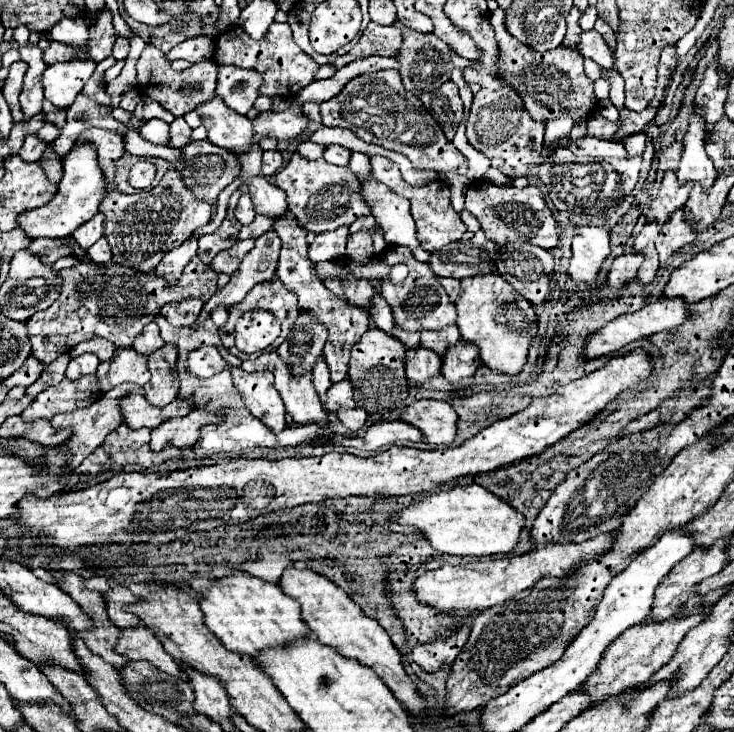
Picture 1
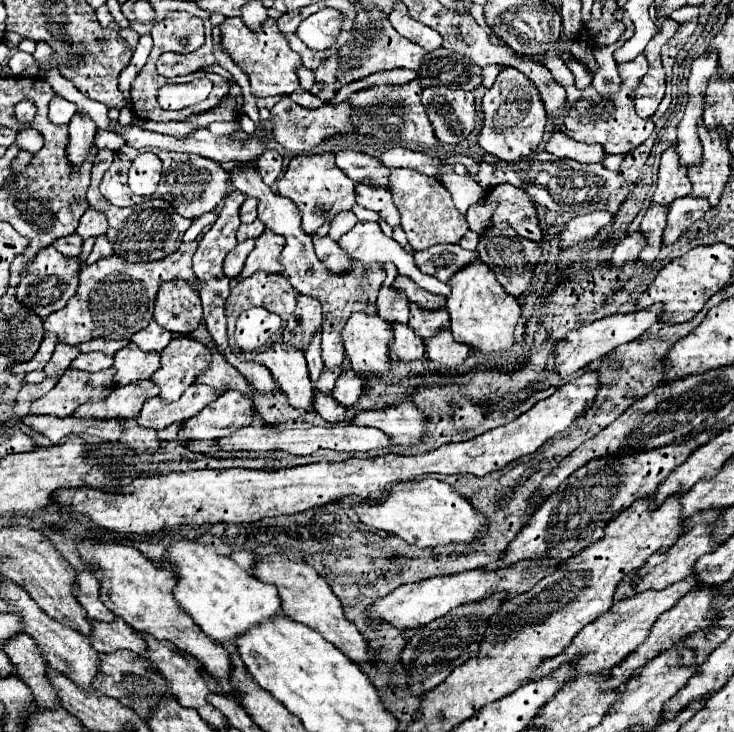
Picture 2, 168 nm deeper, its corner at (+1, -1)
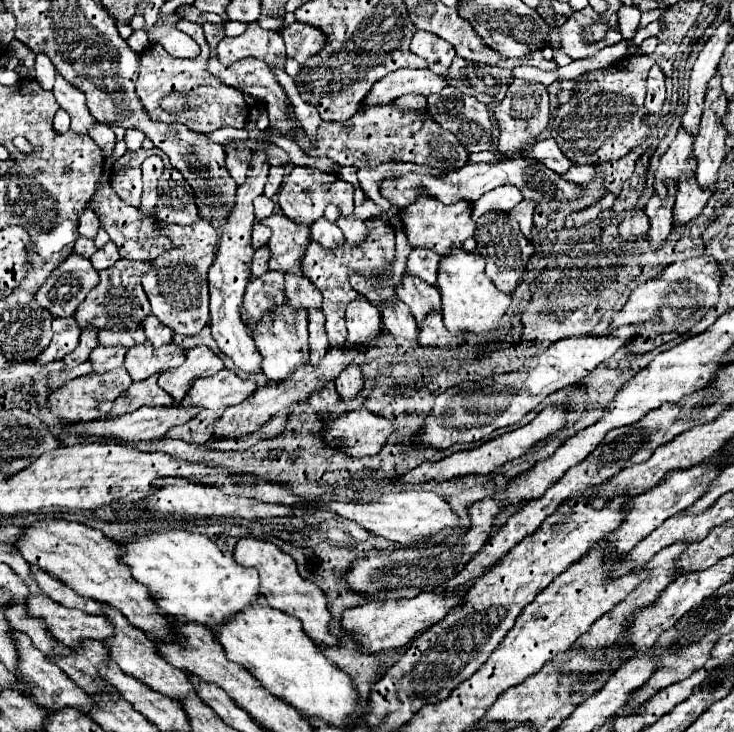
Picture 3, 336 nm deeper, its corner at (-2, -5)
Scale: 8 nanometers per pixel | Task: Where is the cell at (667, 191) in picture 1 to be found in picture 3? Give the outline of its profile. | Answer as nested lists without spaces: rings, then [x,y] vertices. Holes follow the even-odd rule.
[[[679,129],[677,137],[669,145],[669,149],[661,155],[659,167],[655,171],[655,189],[657,189],[659,197],[667,195],[667,189],[663,187],[667,179],[677,181],[683,175],[693,175],[695,173],[693,141],[695,141],[695,135],[687,135],[687,131]]]

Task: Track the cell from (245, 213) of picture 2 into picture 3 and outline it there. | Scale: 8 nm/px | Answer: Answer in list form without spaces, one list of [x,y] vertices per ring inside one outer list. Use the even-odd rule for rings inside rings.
[[[265,195],[257,197],[255,199],[255,215],[257,215],[257,219],[265,219],[267,215],[271,215],[273,207],[275,205],[273,205],[273,201],[269,197],[265,197]]]

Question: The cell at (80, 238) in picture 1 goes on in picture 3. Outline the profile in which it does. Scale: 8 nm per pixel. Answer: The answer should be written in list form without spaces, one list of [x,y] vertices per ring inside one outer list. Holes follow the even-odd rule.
[[[85,209],[79,217],[79,233],[83,237],[93,239],[97,235],[97,229],[99,229],[99,219],[95,217],[95,213],[91,209]]]

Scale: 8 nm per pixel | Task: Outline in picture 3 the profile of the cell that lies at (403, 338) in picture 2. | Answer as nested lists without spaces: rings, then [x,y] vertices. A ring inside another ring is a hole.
[[[401,301],[395,303],[395,307],[381,307],[381,319],[383,319],[385,331],[395,337],[417,339],[417,335],[419,335],[415,317],[411,315],[409,307],[403,305]]]

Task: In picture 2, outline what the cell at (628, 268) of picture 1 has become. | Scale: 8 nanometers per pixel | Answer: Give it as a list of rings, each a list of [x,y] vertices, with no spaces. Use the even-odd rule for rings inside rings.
[[[632,233],[626,239],[622,239],[612,255],[612,265],[614,267],[622,267],[626,261],[636,261],[636,257],[640,255],[640,251],[644,249],[646,239],[640,233]]]

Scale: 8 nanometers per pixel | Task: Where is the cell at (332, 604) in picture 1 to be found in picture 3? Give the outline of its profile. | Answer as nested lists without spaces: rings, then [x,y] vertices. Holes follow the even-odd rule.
[[[241,537],[233,549],[233,557],[243,567],[255,567],[259,571],[259,595],[265,597],[265,601],[287,613],[297,617],[303,623],[303,631],[317,643],[317,645],[337,645],[339,641],[329,633],[329,611],[327,611],[327,597],[325,593],[313,585],[311,581],[303,579],[297,573],[297,565],[291,555],[283,553],[277,545],[255,539],[255,537]]]

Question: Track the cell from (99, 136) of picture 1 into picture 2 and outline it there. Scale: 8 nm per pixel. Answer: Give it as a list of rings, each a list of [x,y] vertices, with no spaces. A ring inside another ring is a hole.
[[[100,149],[94,165],[92,165],[92,183],[88,187],[88,195],[86,201],[90,207],[94,207],[96,211],[102,211],[108,219],[108,233],[106,237],[110,239],[114,253],[120,255],[120,259],[124,259],[126,263],[152,263],[152,261],[160,261],[164,257],[168,257],[172,251],[176,251],[176,247],[180,247],[182,243],[182,235],[186,233],[186,229],[192,225],[192,219],[184,219],[182,215],[176,215],[176,211],[172,211],[170,203],[164,203],[164,199],[150,199],[152,203],[144,203],[142,207],[114,207],[112,203],[108,203],[102,195],[100,195],[100,181],[104,171],[112,165],[114,159],[114,151],[110,149]]]

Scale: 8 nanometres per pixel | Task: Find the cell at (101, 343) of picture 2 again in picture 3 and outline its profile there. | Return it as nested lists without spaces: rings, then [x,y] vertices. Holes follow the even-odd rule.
[[[139,325],[137,331],[99,331],[99,345],[125,345],[133,347],[145,341],[143,327]]]

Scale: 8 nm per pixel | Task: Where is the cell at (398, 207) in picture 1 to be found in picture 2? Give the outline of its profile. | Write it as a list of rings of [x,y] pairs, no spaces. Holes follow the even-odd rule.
[[[356,183],[356,203],[378,211],[378,215],[390,225],[398,227],[400,225],[400,213],[396,211],[396,205],[392,203],[392,193],[384,187],[372,187],[372,183]]]

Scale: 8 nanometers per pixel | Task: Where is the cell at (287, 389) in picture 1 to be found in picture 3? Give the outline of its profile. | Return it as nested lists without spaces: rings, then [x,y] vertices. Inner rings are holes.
[[[289,303],[279,307],[279,311],[275,311],[275,315],[263,315],[263,319],[259,319],[259,323],[253,331],[253,339],[257,343],[257,351],[263,357],[261,371],[265,373],[267,379],[283,381],[297,367],[297,363],[303,363],[305,359],[309,359],[307,323],[309,323],[307,309],[297,307],[295,311],[291,311]]]

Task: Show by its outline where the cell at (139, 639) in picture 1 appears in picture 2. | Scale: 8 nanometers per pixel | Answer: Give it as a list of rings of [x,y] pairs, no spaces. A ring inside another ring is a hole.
[[[116,617],[116,621],[112,623],[92,621],[90,643],[100,653],[114,653],[118,649],[128,649],[136,655],[144,655],[148,649],[146,641],[136,631],[132,631],[132,627],[128,627],[128,623],[124,623],[124,619],[120,617]]]

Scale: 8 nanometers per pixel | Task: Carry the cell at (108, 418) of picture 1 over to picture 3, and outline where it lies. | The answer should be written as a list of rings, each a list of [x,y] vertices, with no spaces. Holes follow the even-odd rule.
[[[151,375],[145,381],[133,383],[125,395],[121,395],[117,401],[103,401],[99,403],[99,411],[111,413],[113,417],[119,417],[123,413],[133,413],[135,409],[149,405],[149,407],[161,407],[161,405],[173,405],[171,395],[167,395],[157,385],[159,375]]]

